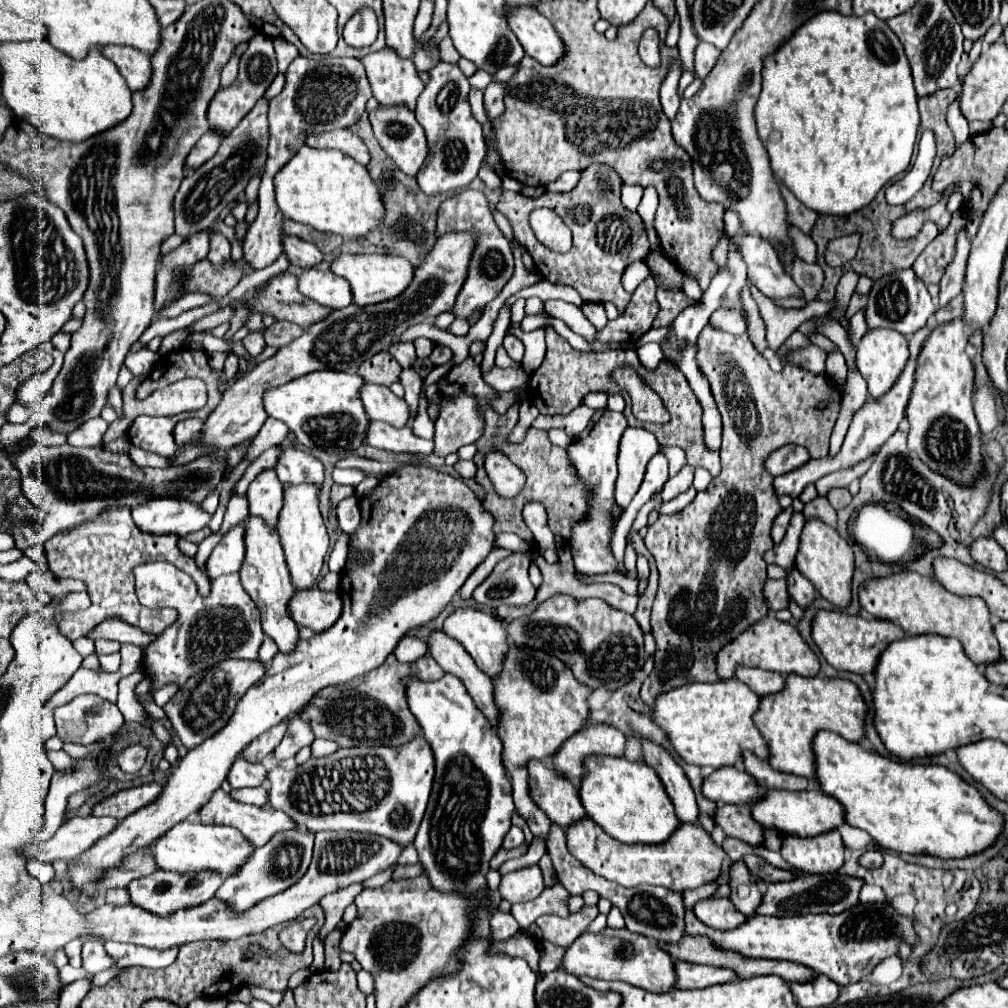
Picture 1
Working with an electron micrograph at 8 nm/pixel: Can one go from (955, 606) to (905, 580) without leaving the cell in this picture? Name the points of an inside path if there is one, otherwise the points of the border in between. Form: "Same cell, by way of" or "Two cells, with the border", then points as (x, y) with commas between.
Same cell, by way of (918, 585)

